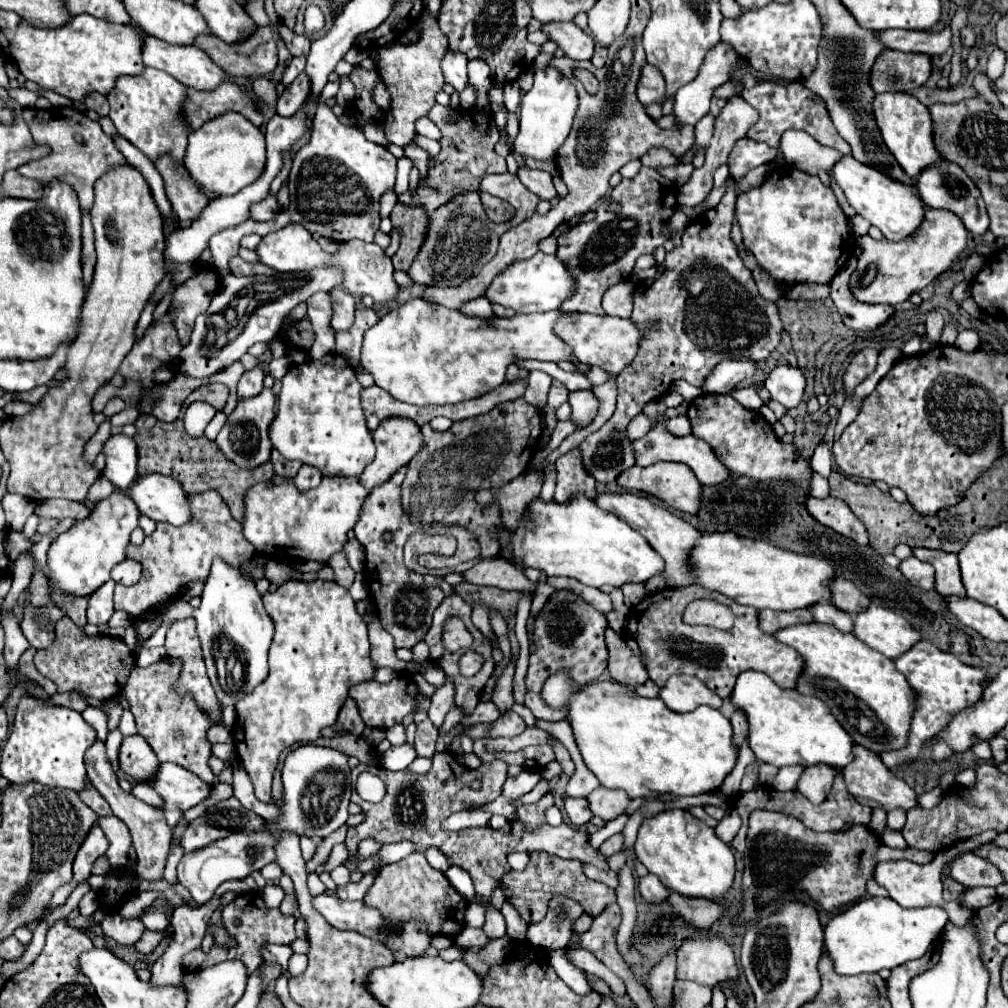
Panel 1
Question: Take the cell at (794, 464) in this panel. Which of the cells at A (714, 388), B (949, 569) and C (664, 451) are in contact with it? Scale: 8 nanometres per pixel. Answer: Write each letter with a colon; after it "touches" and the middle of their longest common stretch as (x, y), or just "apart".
A: touches (716, 395)
B: apart
C: touches (713, 452)

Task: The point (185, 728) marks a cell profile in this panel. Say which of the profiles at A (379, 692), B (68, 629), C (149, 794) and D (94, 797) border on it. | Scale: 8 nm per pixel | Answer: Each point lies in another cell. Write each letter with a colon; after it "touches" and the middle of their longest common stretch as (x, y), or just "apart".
A: apart
B: touches (127, 679)
C: apart
D: apart

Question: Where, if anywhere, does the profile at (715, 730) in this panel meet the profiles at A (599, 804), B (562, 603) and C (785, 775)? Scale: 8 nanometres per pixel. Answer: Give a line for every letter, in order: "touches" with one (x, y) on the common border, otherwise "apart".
A: touches (616, 789)
B: touches (545, 700)
C: apart

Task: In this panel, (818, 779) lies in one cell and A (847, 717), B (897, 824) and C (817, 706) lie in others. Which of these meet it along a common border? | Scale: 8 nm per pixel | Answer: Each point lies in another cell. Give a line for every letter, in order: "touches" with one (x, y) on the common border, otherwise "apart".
A: apart
B: apart
C: touches (822, 763)

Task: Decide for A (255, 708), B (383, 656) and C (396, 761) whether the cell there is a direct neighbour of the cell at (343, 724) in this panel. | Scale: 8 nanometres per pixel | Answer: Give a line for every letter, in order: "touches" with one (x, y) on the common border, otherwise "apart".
A: touches (336, 718)
B: apart
C: apart

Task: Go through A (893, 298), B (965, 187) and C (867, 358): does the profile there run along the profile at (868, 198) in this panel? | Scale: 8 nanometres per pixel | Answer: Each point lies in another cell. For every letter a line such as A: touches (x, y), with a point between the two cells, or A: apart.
A: touches (913, 233)
B: touches (919, 194)
C: apart

